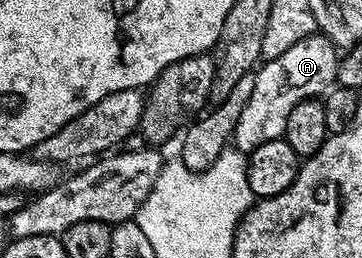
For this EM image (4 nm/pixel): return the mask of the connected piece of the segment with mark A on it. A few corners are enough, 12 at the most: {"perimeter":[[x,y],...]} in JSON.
{"perimeter":[[304,37],[257,68],[232,143],[283,138],[300,101],[331,90],[339,48]]}

